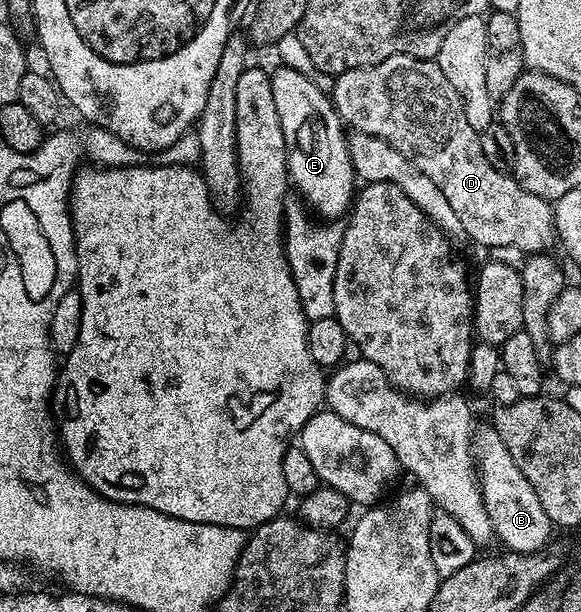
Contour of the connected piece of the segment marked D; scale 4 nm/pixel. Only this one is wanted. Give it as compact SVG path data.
M401 53L400 55L392 55L375 65L349 69L334 77L332 100L334 110L338 112L339 117L347 126L352 125L350 127L359 133L376 135L380 139L392 143L392 147L396 147L396 151L400 151L400 155L404 155L404 159L416 163L416 167L420 167L420 171L424 171L424 175L428 175L428 179L432 179L432 183L436 183L436 187L440 187L440 191L444 191L444 199L448 199L452 211L456 211L456 216L460 219L463 234L467 238L470 236L476 244L483 245L483 250L489 251L496 247L520 247L520 251L524 251L528 255L553 250L553 245L556 245L554 205L545 201L540 195L532 195L528 191L524 191L522 184L514 180L509 172L492 167L492 163L488 163L488 159L484 159L484 150L480 148L480 139L478 138L479 133L468 123L468 119L464 115L464 103L460 99L460 95L456 95L456 87L452 87L452 83L448 83L448 79L444 79L444 71L440 71L437 60Z

